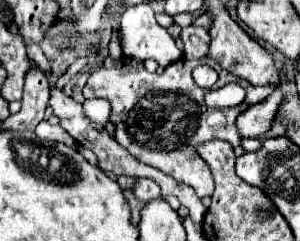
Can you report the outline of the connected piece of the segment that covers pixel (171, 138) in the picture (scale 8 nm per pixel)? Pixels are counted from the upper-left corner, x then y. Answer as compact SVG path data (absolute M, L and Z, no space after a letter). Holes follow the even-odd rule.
M110 55L104 59L102 67L96 69L82 93L84 97L102 97L112 105L110 121L114 123L116 141L128 149L136 159L164 171L166 175L174 177L180 183L186 183L194 187L198 197L212 195L214 191L214 179L208 169L208 165L200 159L196 153L196 145L210 141L210 139L224 139L232 147L238 147L242 141L242 135L236 127L236 117L246 111L250 105L264 101L274 87L254 87L246 85L246 81L234 77L226 69L222 69L218 63L214 63L210 57L202 57L200 61L186 61L178 59L176 63L168 65L164 73L148 73L144 69L142 61L134 61L130 57L110 59ZM198 65L210 65L218 73L218 81L214 87L224 87L228 83L238 83L246 89L246 101L232 109L210 109L204 103L206 89L198 87L192 79L192 69Z

